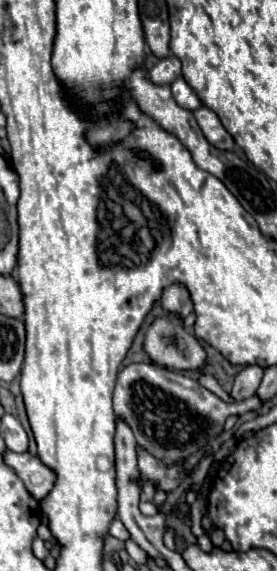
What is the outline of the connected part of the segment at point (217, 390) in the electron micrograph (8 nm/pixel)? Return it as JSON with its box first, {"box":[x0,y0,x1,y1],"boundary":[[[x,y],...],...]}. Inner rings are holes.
{"box":[198,373,235,403],"boundary":[[[202,373],[200,378],[198,379],[198,382],[200,382],[202,386],[208,388],[208,390],[216,394],[225,402],[227,403],[235,402],[235,400],[230,396],[230,394],[223,390],[218,381],[212,375],[208,373]]]}

